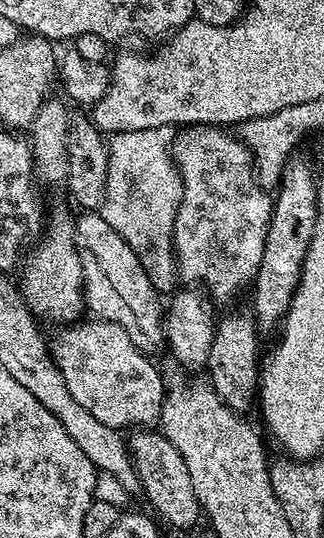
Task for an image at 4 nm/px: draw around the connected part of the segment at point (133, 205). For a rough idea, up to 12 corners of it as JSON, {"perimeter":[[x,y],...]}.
{"perimeter":[[174,127],[108,139],[100,213],[159,293],[179,286],[172,250]]}

